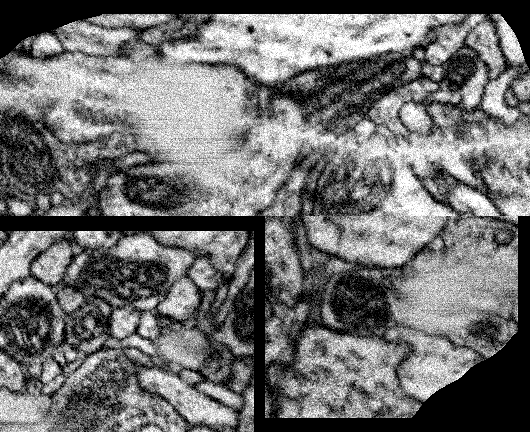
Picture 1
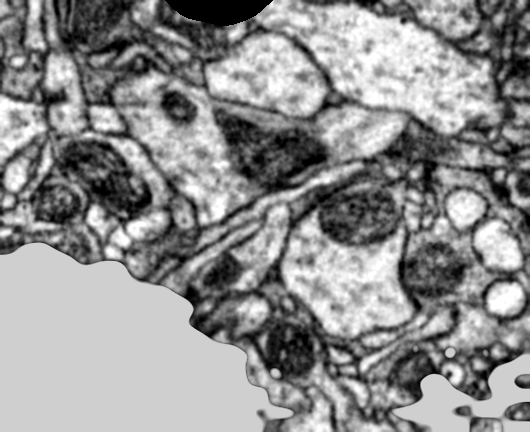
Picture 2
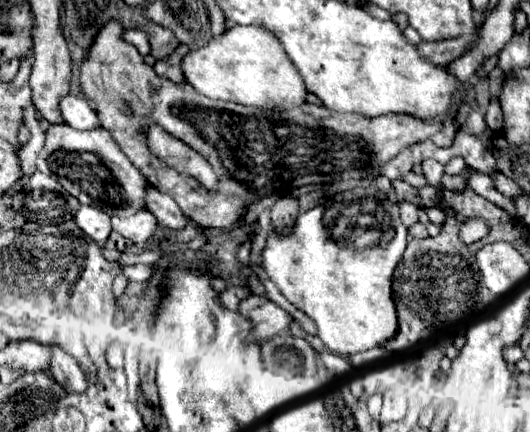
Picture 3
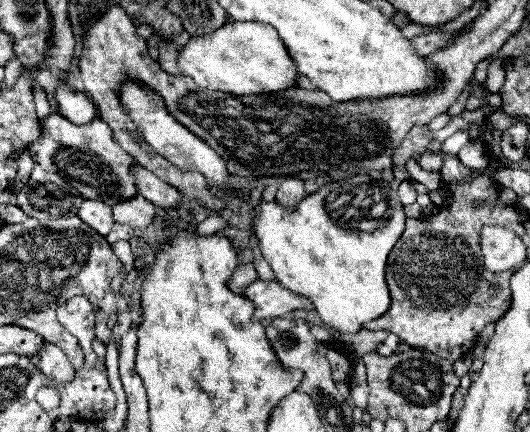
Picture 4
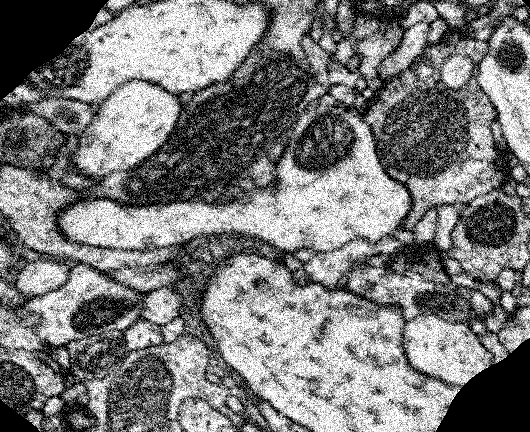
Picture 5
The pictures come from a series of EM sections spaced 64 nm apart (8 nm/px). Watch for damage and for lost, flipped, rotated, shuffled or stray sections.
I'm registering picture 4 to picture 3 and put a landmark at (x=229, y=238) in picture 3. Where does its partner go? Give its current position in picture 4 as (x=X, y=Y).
(x=230, y=226)

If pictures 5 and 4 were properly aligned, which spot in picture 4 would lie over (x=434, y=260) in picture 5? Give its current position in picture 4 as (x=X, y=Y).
(x=353, y=367)

